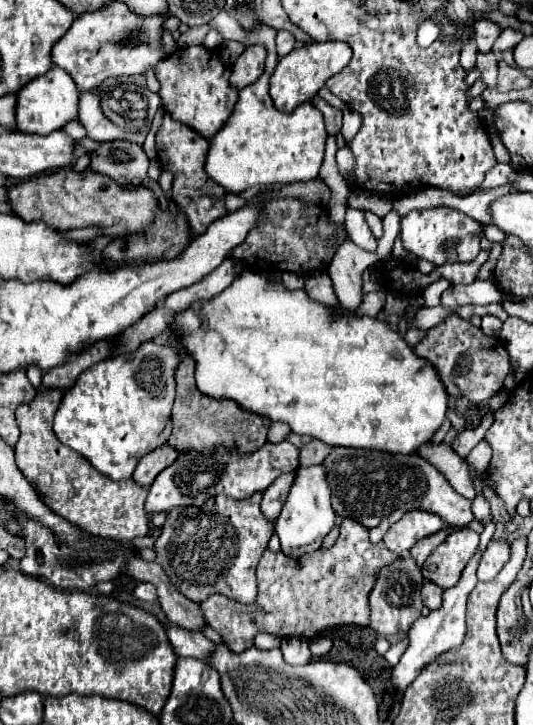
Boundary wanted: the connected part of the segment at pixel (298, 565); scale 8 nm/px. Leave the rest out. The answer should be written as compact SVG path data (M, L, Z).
M344 519L340 537L330 549L316 549L298 559L292 559L282 551L266 549L256 569L258 599L252 605L234 605L226 595L210 595L200 603L200 609L206 623L234 653L252 647L258 633L268 633L278 639L312 639L336 625L364 627L370 623L368 597L378 575L376 569L382 569L382 565L390 565L390 561L396 559L400 559L400 555L386 549L384 543L370 543L366 527Z

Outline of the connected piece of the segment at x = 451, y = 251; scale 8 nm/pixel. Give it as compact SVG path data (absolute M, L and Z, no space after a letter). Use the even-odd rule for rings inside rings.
M432 207L432 209L416 209L410 211L400 221L400 241L404 249L416 257L426 259L430 263L444 265L444 263L456 263L456 261L472 261L480 251L480 225L450 207Z

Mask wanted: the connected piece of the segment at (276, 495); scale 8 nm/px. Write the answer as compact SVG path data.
M282 473L282 477L278 477L278 481L274 481L274 485L270 485L270 489L264 491L264 499L262 499L262 513L266 519L276 521L276 517L280 515L280 507L288 495L288 489L294 481L294 473Z

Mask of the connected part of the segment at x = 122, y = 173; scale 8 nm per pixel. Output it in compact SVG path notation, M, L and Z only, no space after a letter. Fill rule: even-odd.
M130 141L102 143L90 153L90 171L98 171L118 181L118 185L138 185L146 179L148 157L144 149ZM140 169L140 177L138 177Z

